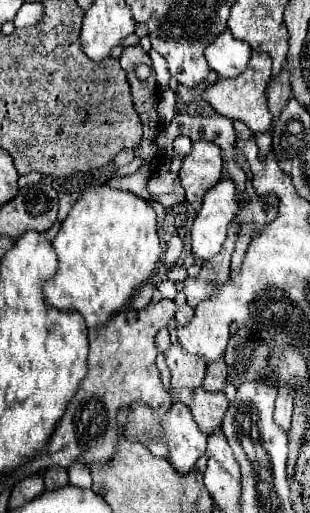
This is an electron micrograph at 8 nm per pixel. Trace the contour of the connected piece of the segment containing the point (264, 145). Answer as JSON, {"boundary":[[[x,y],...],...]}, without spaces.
{"boundary":[[[268,130],[268,132],[264,132],[264,134],[256,134],[254,138],[256,138],[256,144],[258,144],[258,154],[260,154],[260,158],[266,158],[266,154],[272,150],[272,148],[270,148],[270,146],[272,146],[272,130]]]}

